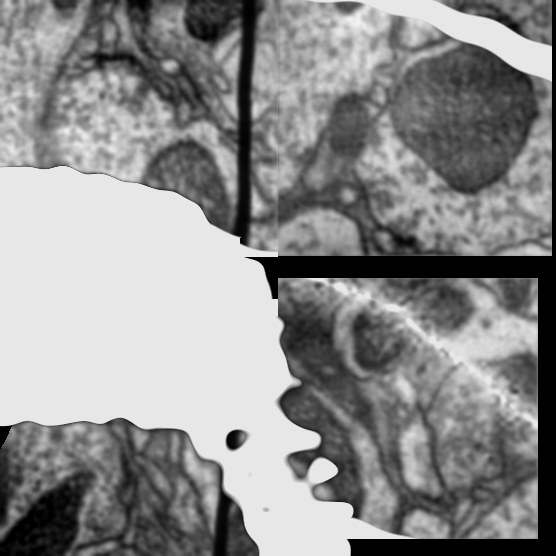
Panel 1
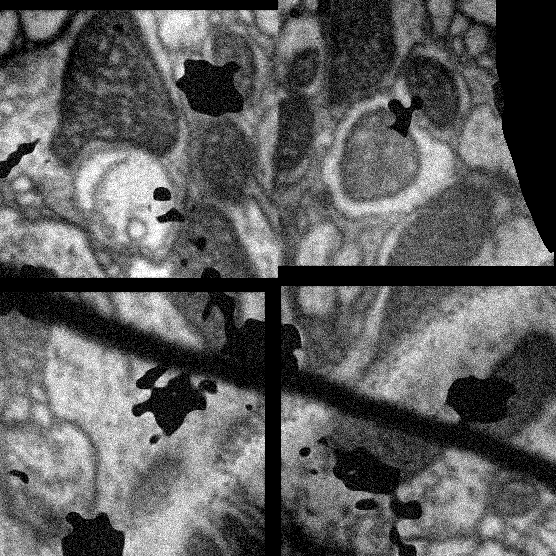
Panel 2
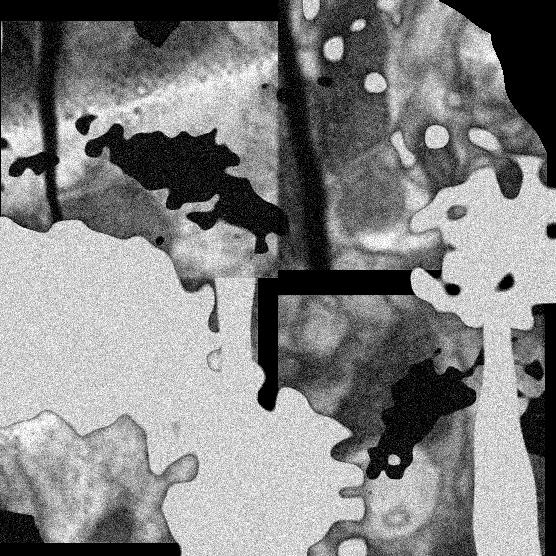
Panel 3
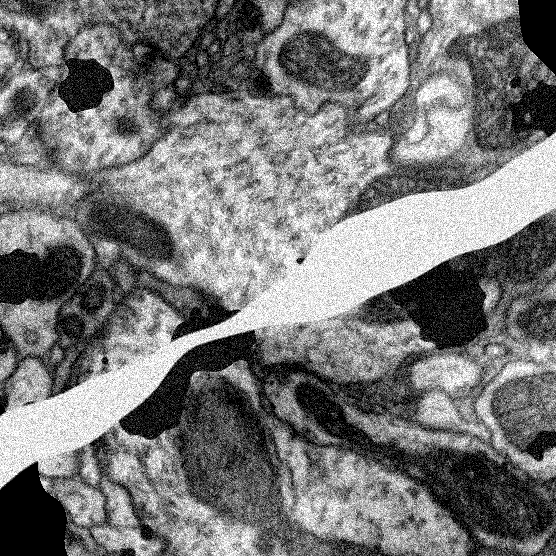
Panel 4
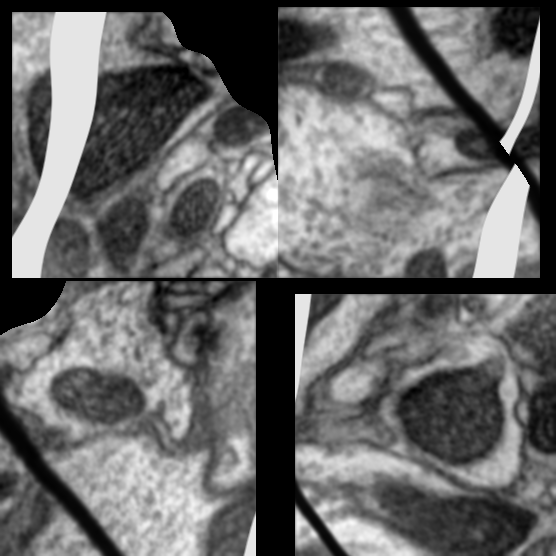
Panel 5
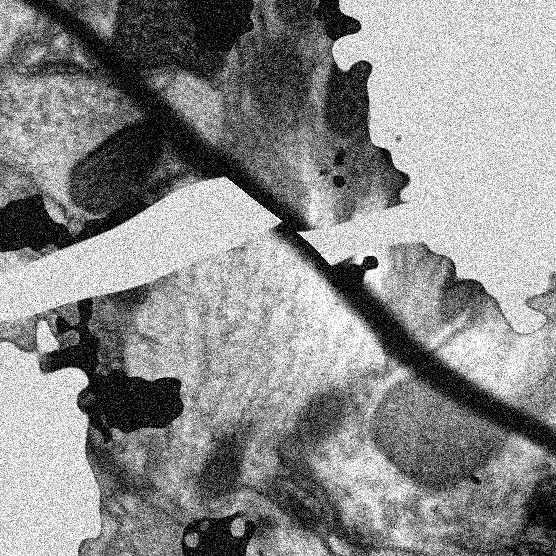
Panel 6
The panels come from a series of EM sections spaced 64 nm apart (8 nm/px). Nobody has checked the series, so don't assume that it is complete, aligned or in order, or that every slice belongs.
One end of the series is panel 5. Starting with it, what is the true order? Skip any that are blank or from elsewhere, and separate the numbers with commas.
5, 4, 2, 6, 3, 1

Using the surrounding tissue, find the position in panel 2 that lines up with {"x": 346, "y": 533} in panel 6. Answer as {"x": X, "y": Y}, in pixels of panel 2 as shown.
{"x": 309, "y": 551}

